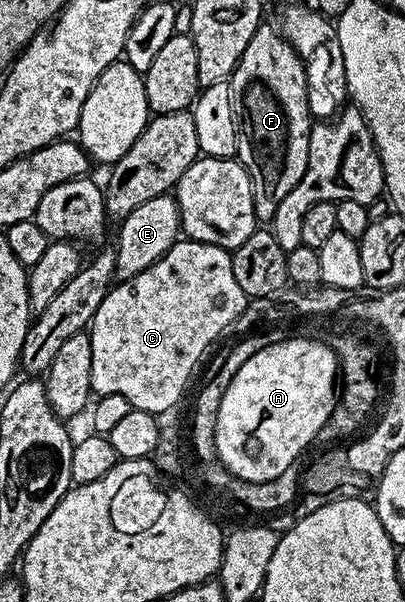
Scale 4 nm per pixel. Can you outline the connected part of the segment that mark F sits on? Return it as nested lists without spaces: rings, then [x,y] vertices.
[[[262,24],[248,41],[247,48],[228,79],[232,108],[238,123],[236,157],[254,181],[254,211],[262,224],[269,224],[274,219],[276,208],[280,208],[280,200],[284,200],[284,196],[288,196],[288,192],[292,192],[292,188],[300,184],[300,176],[304,176],[304,168],[308,168],[308,140],[312,117],[309,112],[305,72],[297,52],[279,31],[273,25],[270,27]]]

